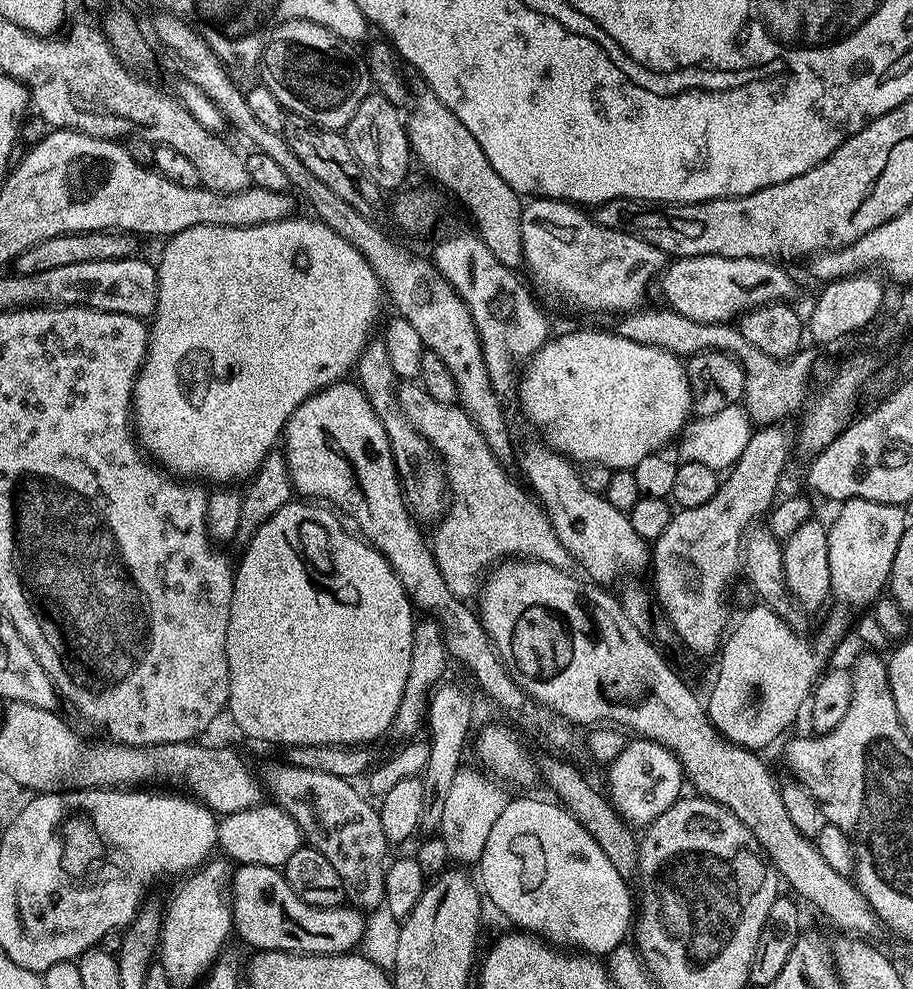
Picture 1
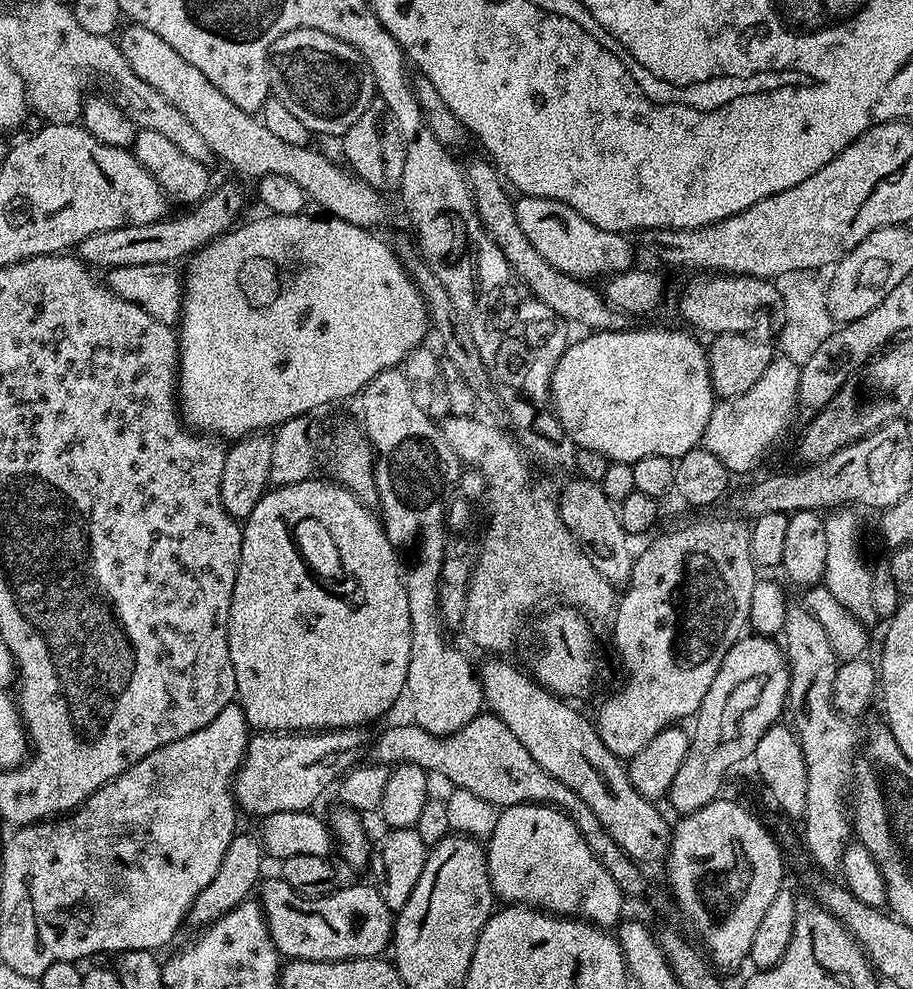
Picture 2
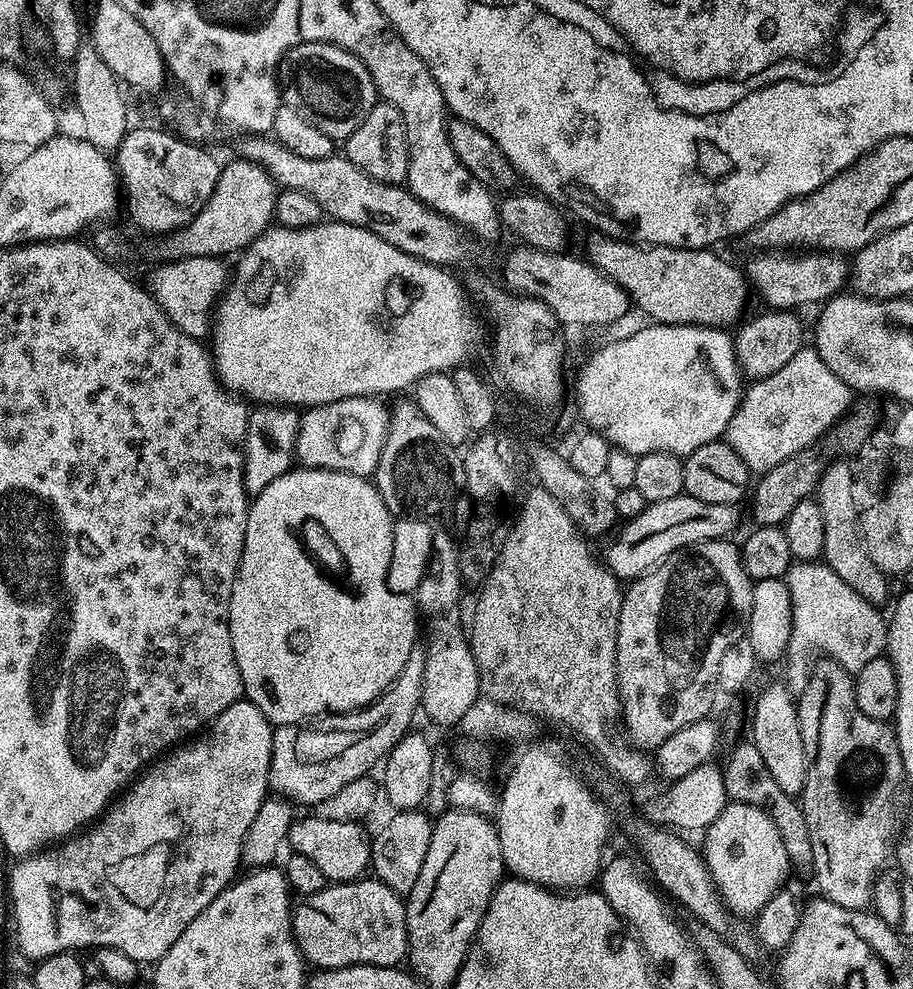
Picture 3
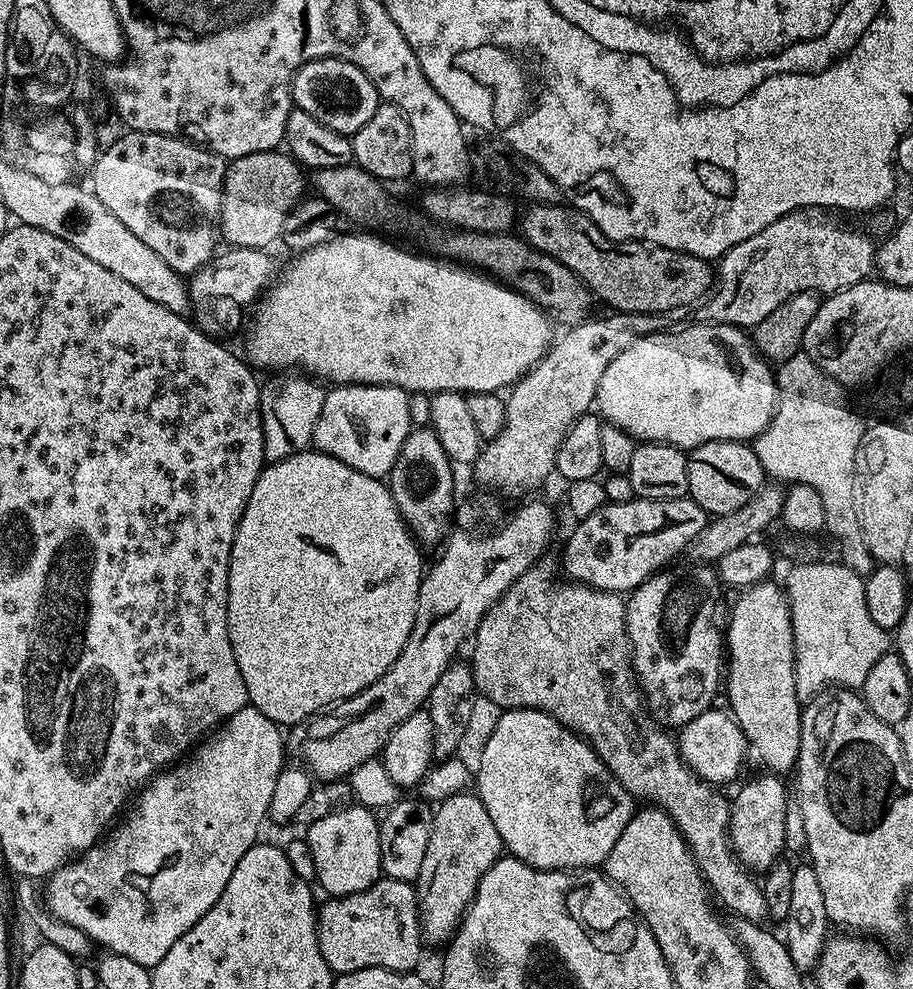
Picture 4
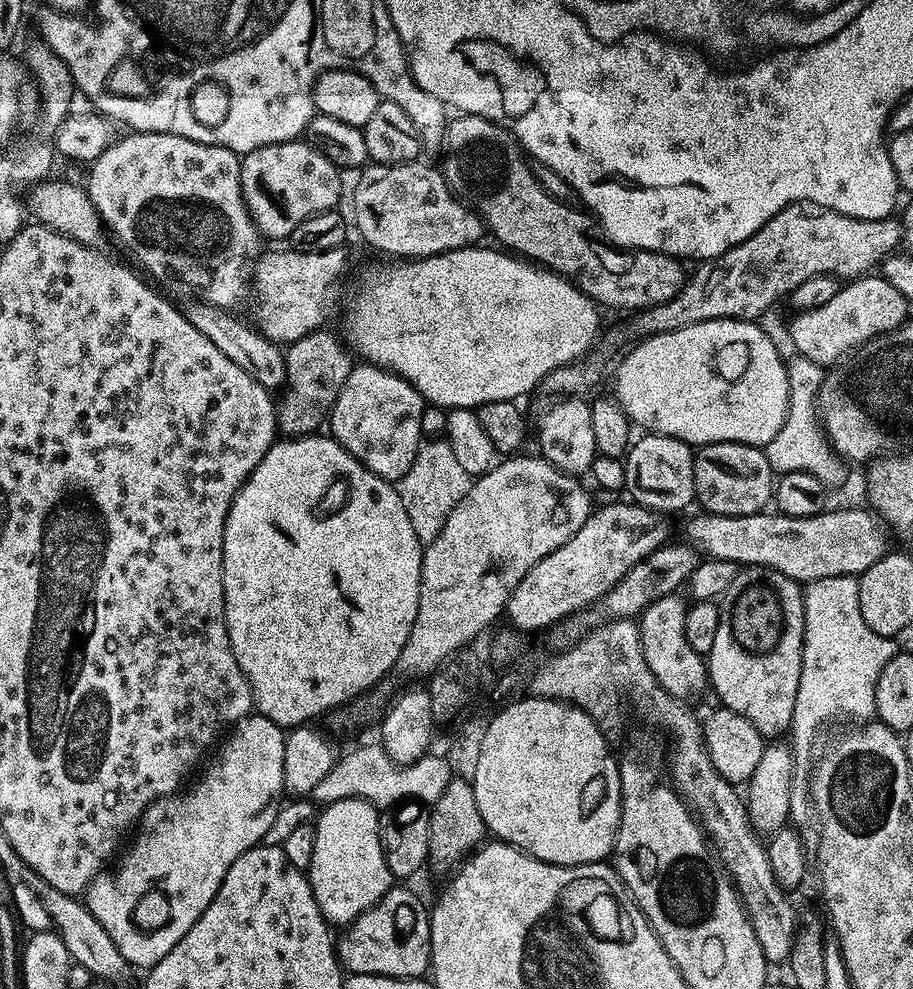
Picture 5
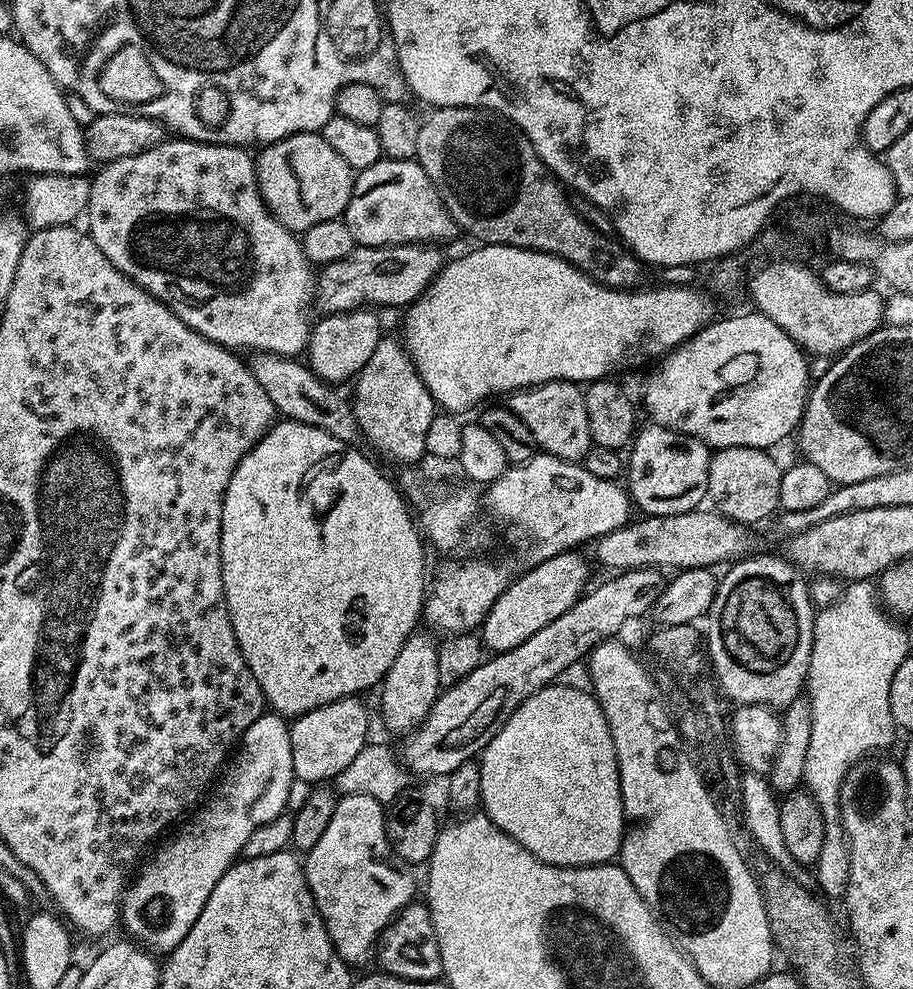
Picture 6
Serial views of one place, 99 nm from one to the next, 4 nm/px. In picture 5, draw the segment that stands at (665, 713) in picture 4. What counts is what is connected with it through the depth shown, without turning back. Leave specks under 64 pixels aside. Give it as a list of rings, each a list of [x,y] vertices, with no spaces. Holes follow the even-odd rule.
[[[673,594],[666,598],[658,598],[645,612],[638,617],[640,641],[646,662],[658,678],[658,682],[670,694],[679,700],[691,701],[691,696],[700,696],[709,687],[708,666],[703,655],[695,652],[687,641],[686,626],[689,605],[684,604],[683,595]]]

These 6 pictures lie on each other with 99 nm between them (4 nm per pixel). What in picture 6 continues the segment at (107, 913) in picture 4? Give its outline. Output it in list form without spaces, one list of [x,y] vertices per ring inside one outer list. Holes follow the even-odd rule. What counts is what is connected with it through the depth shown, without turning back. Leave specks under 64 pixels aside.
[[[265,711],[254,722],[254,726],[250,726],[250,730],[246,730],[246,734],[240,737],[230,763],[223,769],[215,785],[216,797],[212,801],[209,799],[195,813],[197,816],[185,826],[184,832],[178,833],[169,844],[159,845],[155,849],[156,857],[148,865],[145,863],[125,888],[124,899],[120,901],[122,928],[124,924],[125,930],[129,932],[125,933],[156,954],[167,954],[176,948],[178,942],[190,934],[190,926],[198,922],[198,914],[202,914],[206,898],[210,898],[214,886],[218,886],[218,878],[222,878],[222,874],[226,874],[226,870],[230,870],[230,866],[241,859],[246,842],[250,842],[250,834],[254,834],[258,826],[266,826],[266,822],[274,822],[274,818],[285,815],[290,786],[295,779],[294,754],[290,754],[289,721],[279,712]]]

